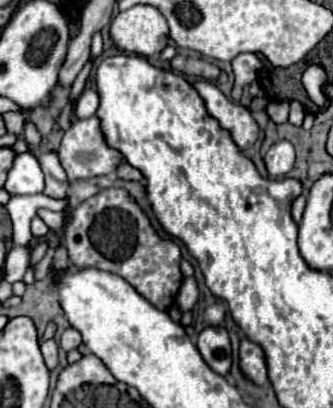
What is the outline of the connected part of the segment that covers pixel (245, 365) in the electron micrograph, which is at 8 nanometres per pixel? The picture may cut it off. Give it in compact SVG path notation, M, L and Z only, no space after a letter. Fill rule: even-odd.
M247 338L241 340L239 346L239 368L247 380L251 380L255 386L263 386L267 382L267 370L265 370L265 354Z

